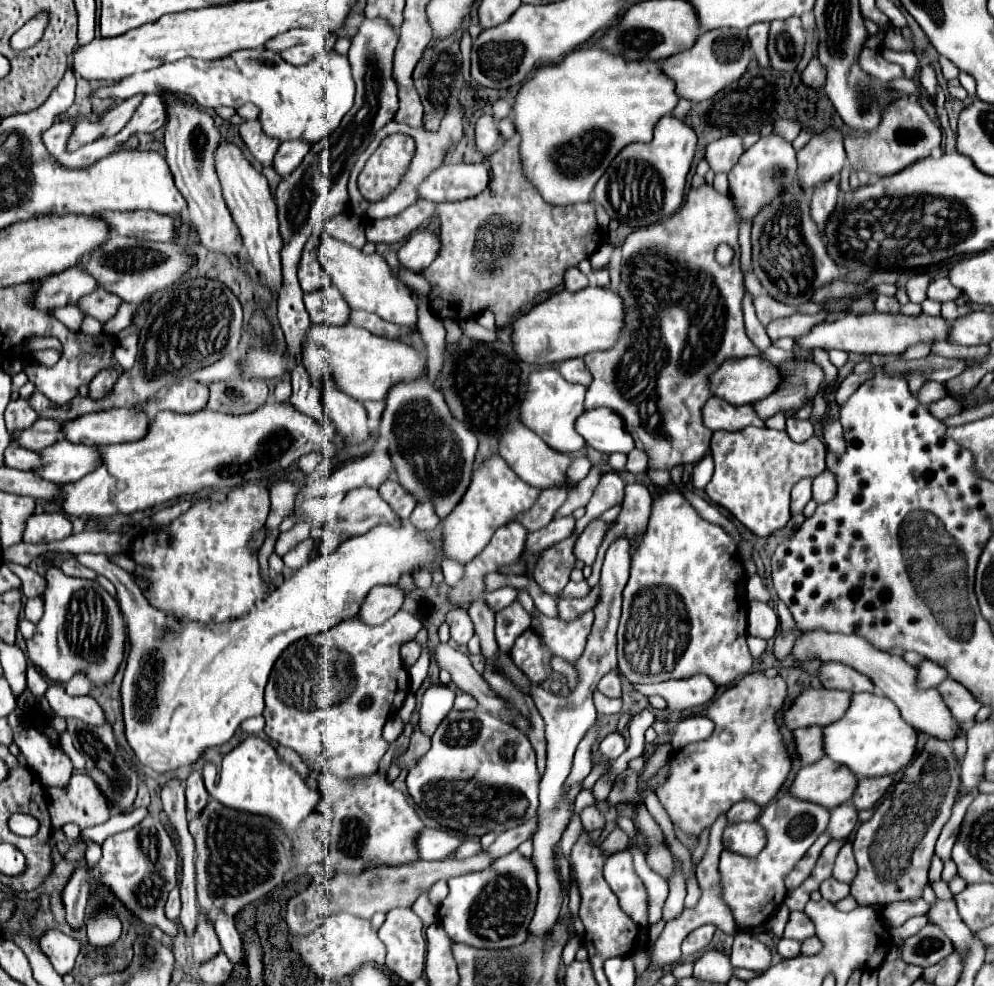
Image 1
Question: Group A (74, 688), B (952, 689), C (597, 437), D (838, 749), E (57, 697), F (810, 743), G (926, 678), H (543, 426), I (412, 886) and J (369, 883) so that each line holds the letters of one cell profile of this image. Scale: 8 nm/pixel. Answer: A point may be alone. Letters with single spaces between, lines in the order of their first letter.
A
B
C
D
E
F
G
H
I J

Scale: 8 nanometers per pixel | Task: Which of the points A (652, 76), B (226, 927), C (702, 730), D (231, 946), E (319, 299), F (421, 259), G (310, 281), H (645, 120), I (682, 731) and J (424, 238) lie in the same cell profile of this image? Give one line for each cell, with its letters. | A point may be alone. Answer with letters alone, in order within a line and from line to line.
A H
B D
C I
E
F J
G

